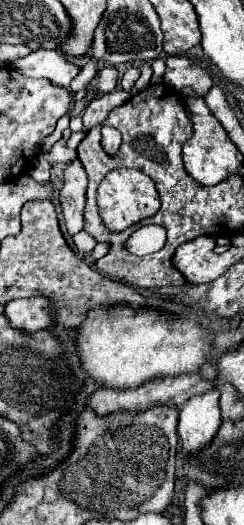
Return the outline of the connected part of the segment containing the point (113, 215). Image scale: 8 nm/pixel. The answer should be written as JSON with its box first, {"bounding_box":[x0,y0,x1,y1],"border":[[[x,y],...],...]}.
{"bounding_box":[97,169,155,231],"border":[[[115,169],[109,171],[97,189],[97,207],[103,225],[109,231],[125,231],[133,223],[151,217],[151,201],[155,201],[155,181],[137,169]]]}

